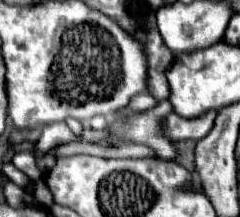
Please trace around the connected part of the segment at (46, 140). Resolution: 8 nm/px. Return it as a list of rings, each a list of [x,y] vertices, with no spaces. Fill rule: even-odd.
[[[57,122],[57,124],[43,128],[43,134],[41,134],[39,144],[37,144],[37,148],[34,148],[33,154],[38,158],[39,154],[45,153],[45,150],[49,150],[49,148],[79,141],[81,139],[67,128],[65,122]]]

